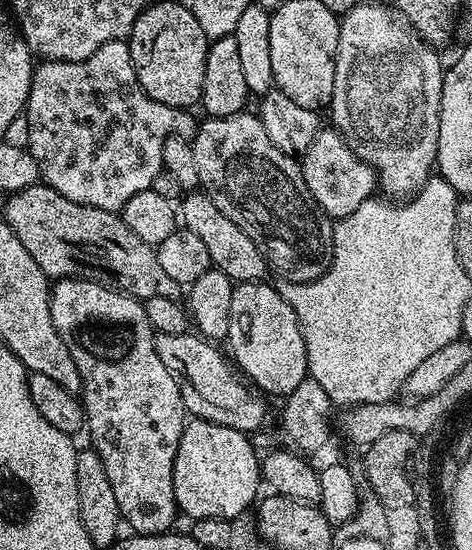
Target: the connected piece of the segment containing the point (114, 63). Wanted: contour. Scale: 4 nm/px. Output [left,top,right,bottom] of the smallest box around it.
[24,38,196,212]

